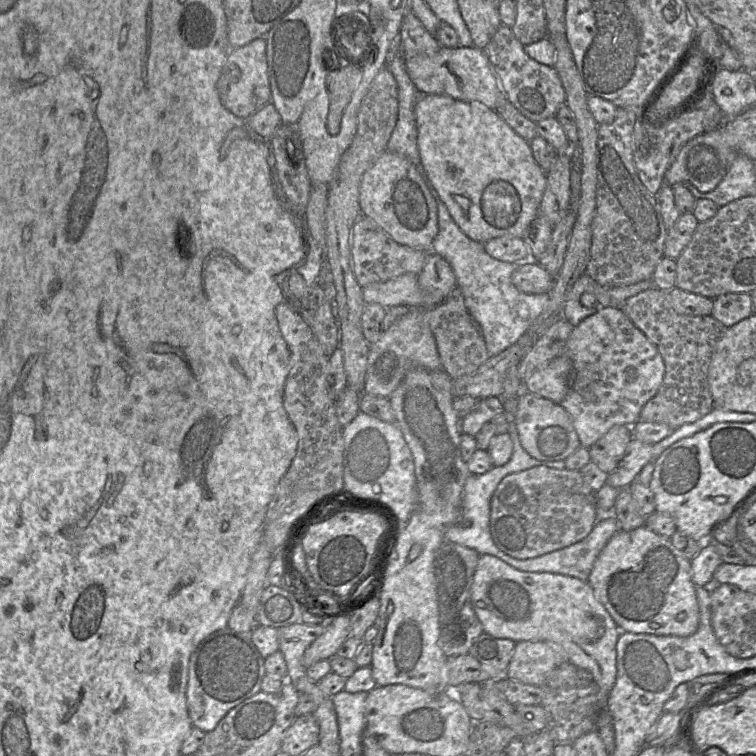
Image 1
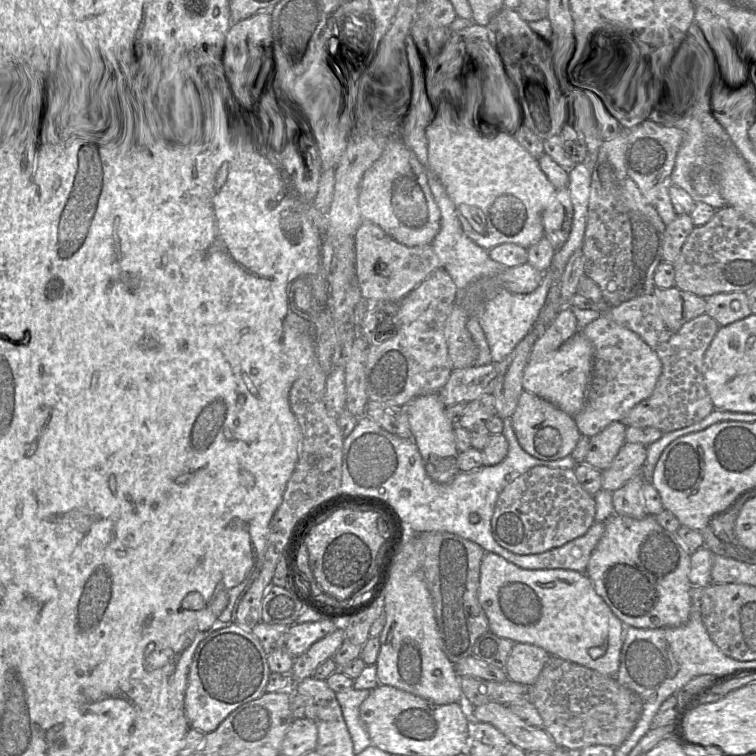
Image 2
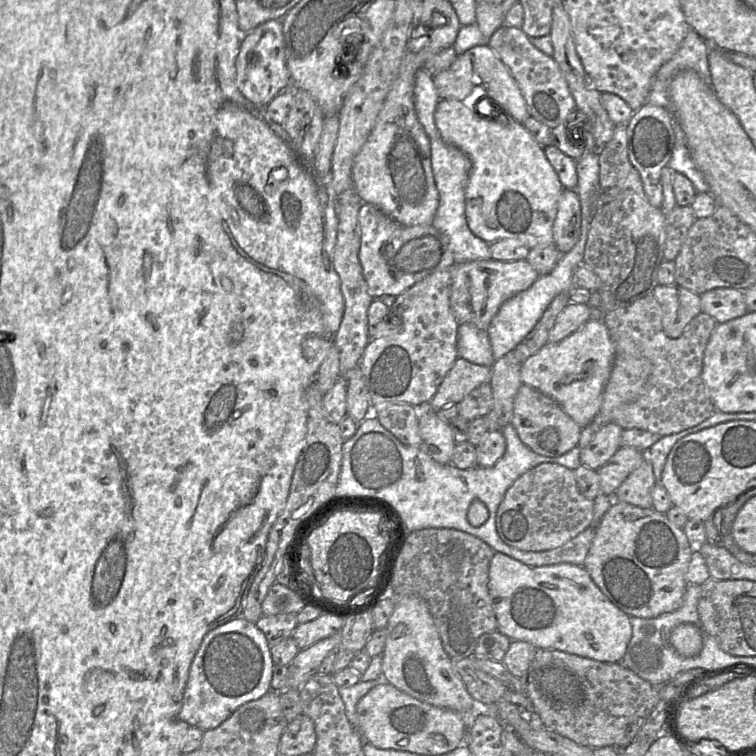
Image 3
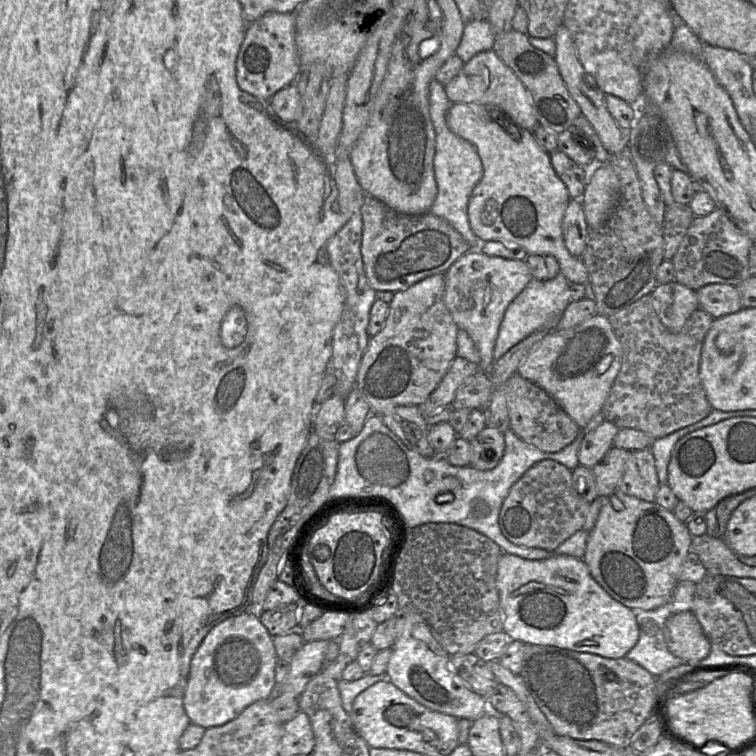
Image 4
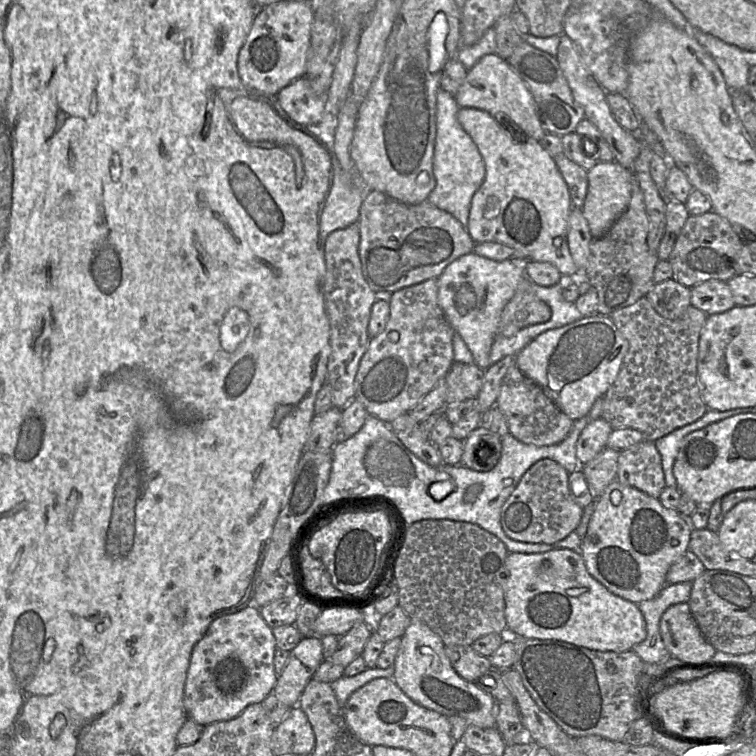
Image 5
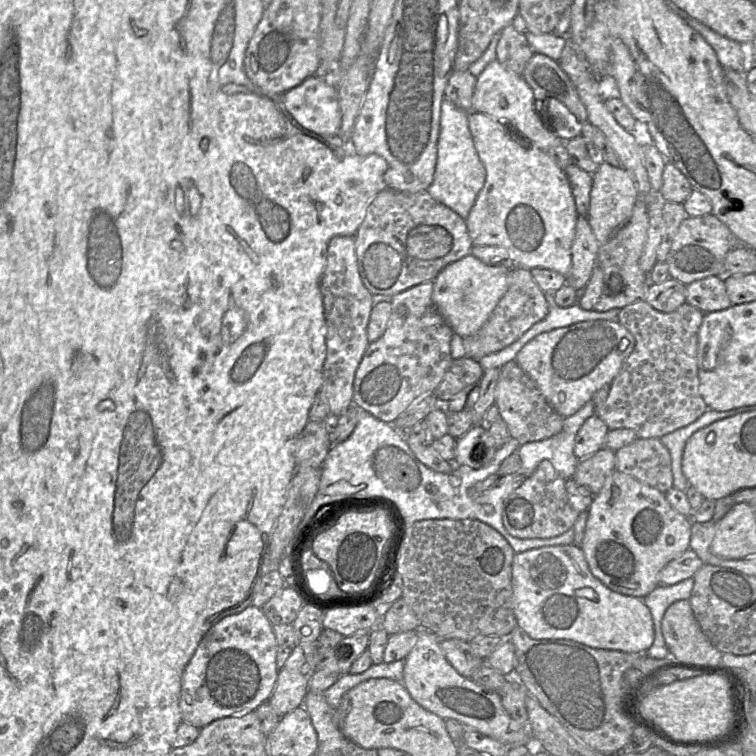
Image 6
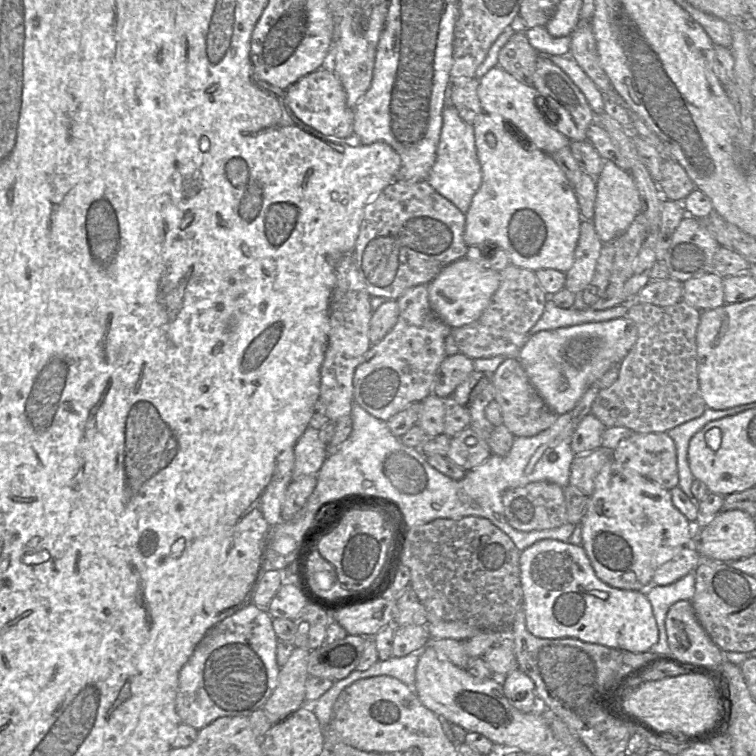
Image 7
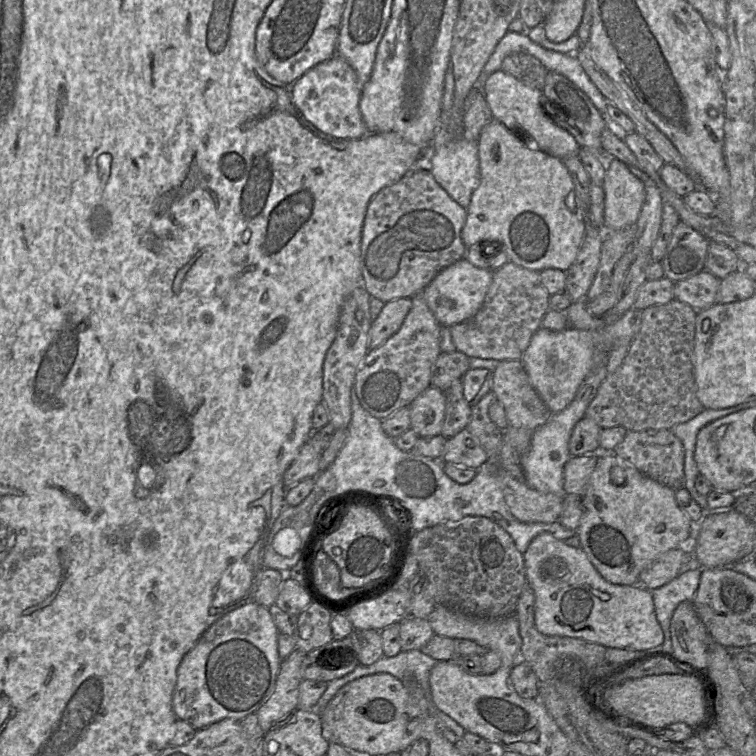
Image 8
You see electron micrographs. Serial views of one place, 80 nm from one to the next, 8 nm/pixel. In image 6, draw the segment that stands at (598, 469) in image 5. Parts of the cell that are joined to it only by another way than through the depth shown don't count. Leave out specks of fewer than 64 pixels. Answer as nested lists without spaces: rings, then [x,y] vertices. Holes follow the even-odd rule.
[[[603,447],[596,453],[579,460],[572,478],[594,496],[597,495],[610,474],[616,470],[615,452]]]

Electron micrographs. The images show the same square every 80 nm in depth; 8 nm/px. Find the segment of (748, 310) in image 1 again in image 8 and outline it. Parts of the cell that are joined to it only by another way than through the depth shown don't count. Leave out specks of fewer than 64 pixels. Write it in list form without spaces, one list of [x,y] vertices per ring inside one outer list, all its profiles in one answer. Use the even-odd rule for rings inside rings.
[[[704,269],[694,276],[675,282],[674,298],[701,311],[717,303],[719,286],[720,279]]]

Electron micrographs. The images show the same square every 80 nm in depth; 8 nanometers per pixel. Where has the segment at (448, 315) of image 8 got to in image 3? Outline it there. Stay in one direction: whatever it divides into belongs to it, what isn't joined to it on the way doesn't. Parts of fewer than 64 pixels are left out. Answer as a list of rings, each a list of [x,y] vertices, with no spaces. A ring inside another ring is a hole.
[[[495,259],[455,263],[450,271],[450,307],[459,325],[473,324],[479,329],[488,329],[501,305],[514,295],[528,289],[539,277],[526,261],[499,261]]]

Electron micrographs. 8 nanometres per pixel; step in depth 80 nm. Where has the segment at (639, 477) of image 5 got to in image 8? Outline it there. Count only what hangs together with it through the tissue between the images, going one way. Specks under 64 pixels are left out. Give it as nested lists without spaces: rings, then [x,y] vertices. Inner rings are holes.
[[[671,430],[628,431],[623,441],[615,447],[614,454],[630,462],[645,476],[673,490],[684,488],[685,451],[681,440]]]

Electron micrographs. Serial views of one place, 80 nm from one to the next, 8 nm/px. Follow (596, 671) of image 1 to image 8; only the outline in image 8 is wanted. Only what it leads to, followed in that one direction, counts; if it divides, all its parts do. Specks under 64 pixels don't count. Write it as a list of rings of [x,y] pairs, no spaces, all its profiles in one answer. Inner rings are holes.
[[[544,532],[532,539],[523,555],[526,583],[533,590],[534,623],[547,636],[580,638],[606,648],[642,651],[662,645],[664,634],[656,618],[652,591],[641,585],[615,585],[606,581],[582,548],[574,548]]]

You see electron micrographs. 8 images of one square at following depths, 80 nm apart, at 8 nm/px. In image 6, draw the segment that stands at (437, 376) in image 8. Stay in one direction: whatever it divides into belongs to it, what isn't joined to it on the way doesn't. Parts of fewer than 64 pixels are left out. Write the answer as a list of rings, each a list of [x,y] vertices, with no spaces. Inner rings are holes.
[[[470,357],[452,359],[434,395],[438,402],[445,406],[462,389],[479,383],[483,374],[484,369],[476,359]]]

